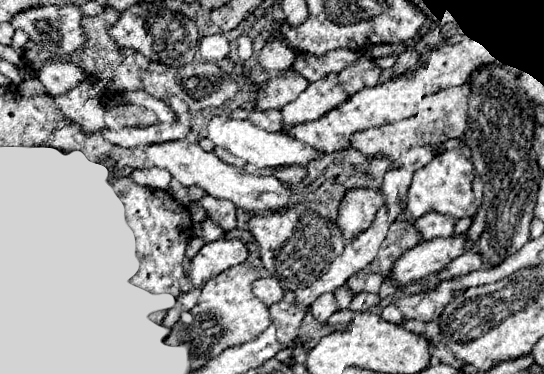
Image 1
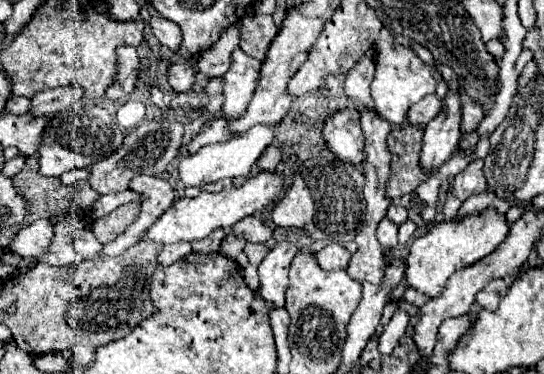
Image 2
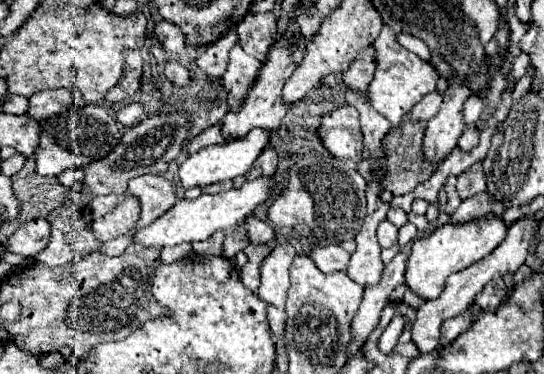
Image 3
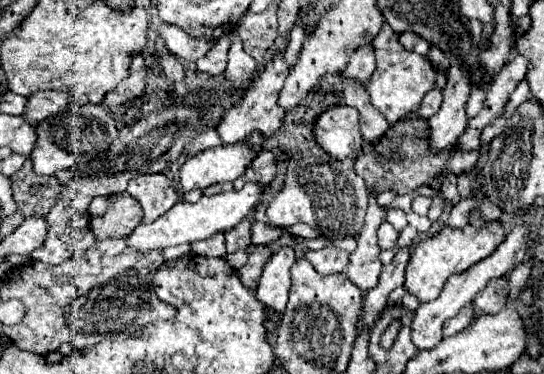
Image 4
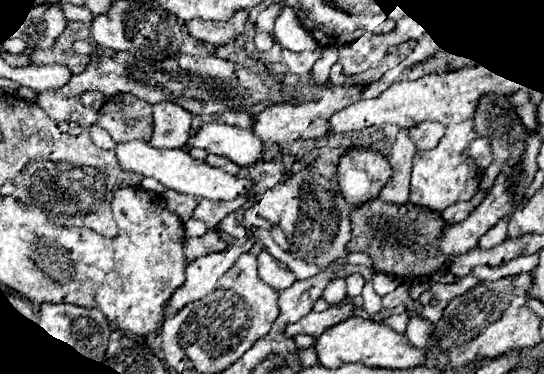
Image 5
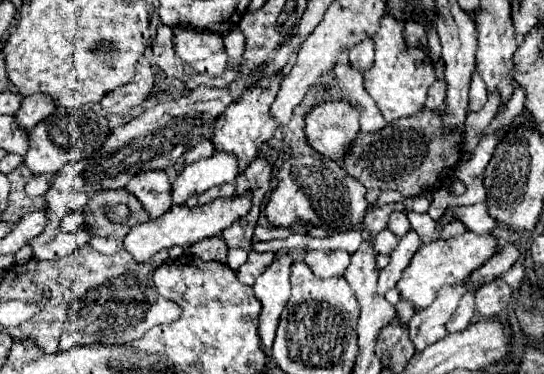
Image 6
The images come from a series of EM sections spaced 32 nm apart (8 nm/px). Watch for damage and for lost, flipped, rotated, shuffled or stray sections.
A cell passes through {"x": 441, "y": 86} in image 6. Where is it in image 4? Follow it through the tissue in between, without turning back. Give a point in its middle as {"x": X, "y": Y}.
{"x": 431, "y": 103}

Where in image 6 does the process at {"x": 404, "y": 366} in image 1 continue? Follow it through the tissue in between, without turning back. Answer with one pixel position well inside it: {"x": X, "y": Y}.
{"x": 444, "y": 263}

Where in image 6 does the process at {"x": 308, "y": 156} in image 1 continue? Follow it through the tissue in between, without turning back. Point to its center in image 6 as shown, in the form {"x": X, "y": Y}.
{"x": 197, "y": 178}

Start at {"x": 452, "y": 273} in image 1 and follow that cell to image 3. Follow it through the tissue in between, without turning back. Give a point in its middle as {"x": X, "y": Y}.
{"x": 475, "y": 107}

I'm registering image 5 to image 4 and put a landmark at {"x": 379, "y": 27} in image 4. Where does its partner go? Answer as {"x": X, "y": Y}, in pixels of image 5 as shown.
{"x": 461, "y": 121}

